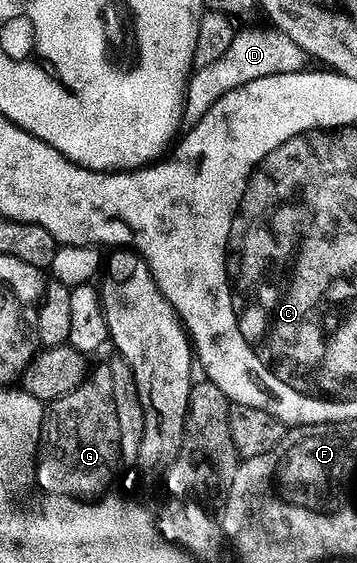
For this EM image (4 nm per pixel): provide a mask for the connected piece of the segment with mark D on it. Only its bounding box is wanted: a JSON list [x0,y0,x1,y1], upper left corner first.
[184,26,310,125]

